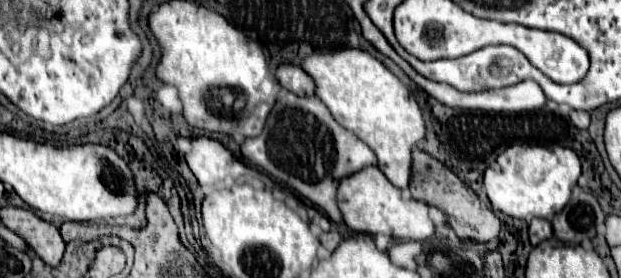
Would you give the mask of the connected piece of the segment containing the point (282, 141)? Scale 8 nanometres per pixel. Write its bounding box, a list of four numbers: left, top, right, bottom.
[242,90,378,222]

